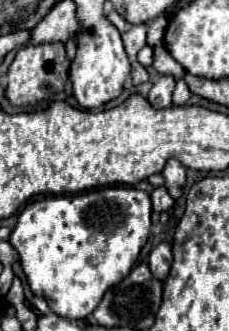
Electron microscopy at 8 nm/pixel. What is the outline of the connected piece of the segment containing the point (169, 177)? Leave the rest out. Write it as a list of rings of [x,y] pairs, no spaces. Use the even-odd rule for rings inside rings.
[[[168,159],[166,167],[162,171],[164,177],[164,187],[168,189],[168,193],[178,199],[182,195],[182,187],[186,183],[186,169],[178,159]]]

